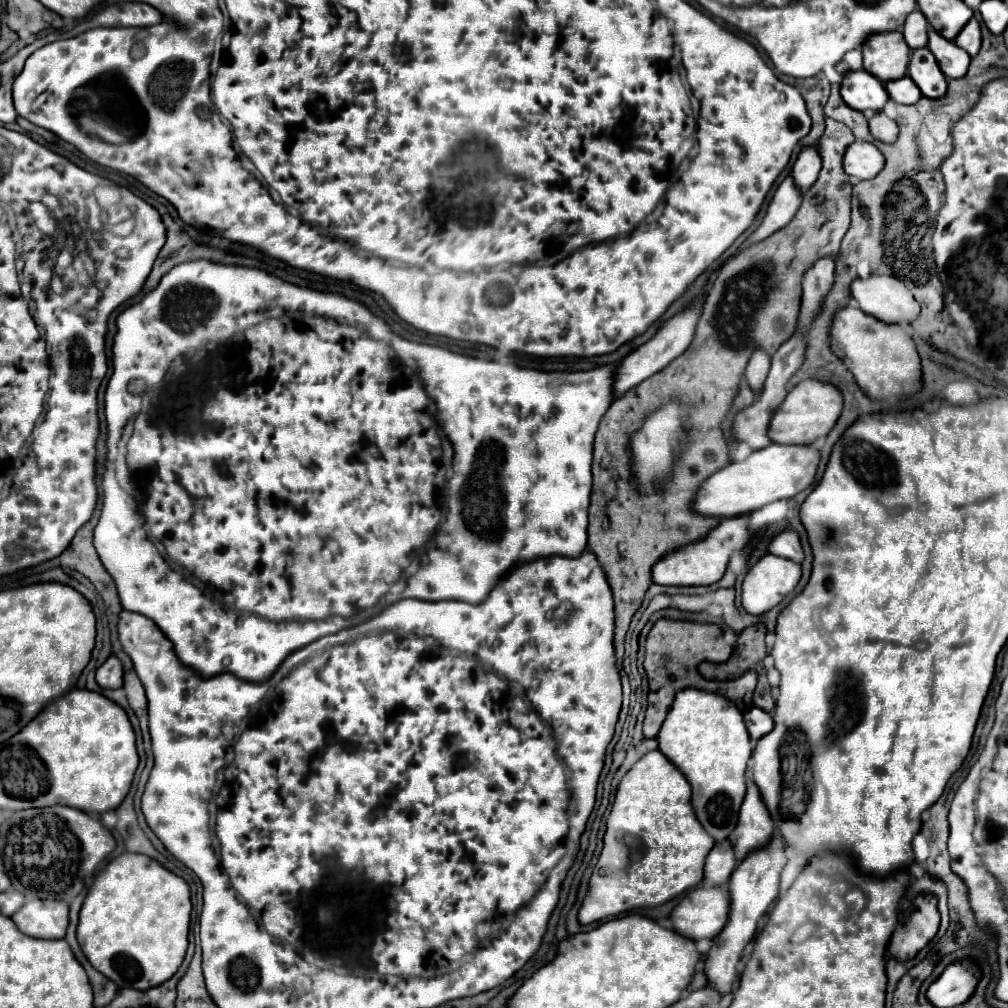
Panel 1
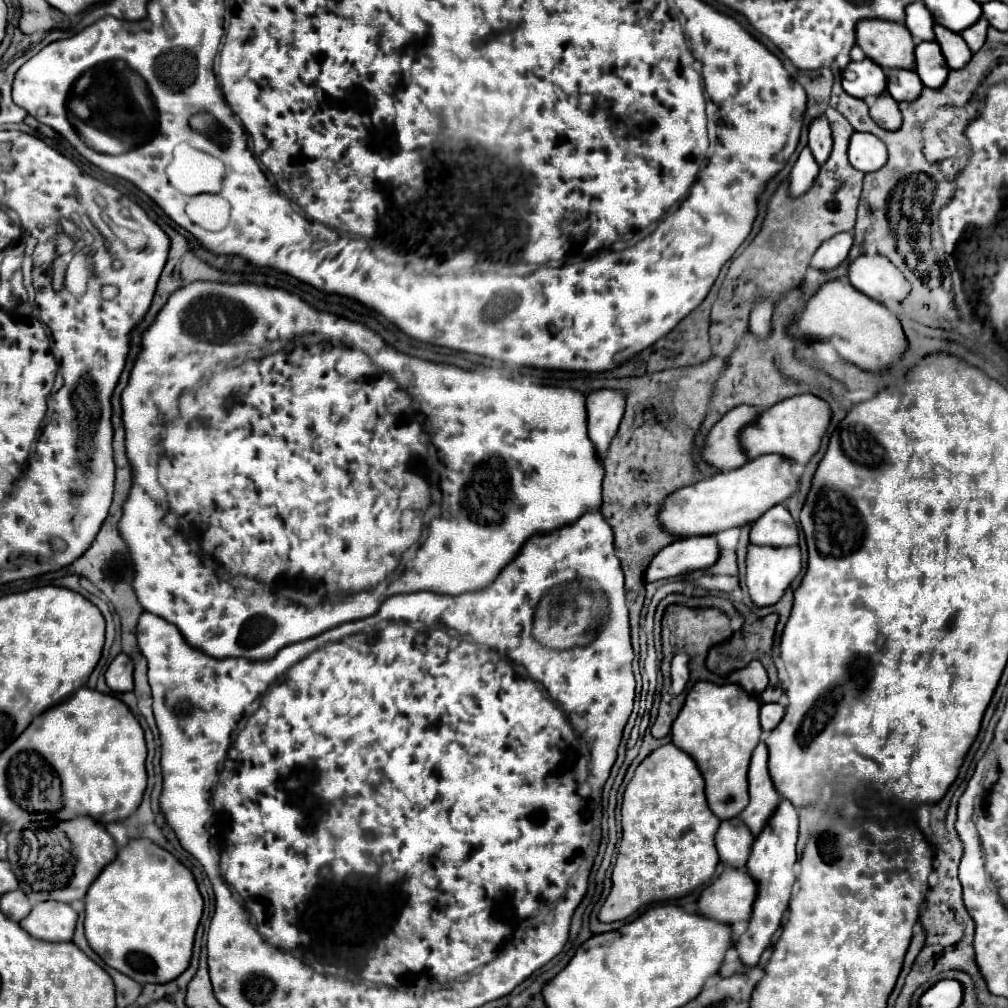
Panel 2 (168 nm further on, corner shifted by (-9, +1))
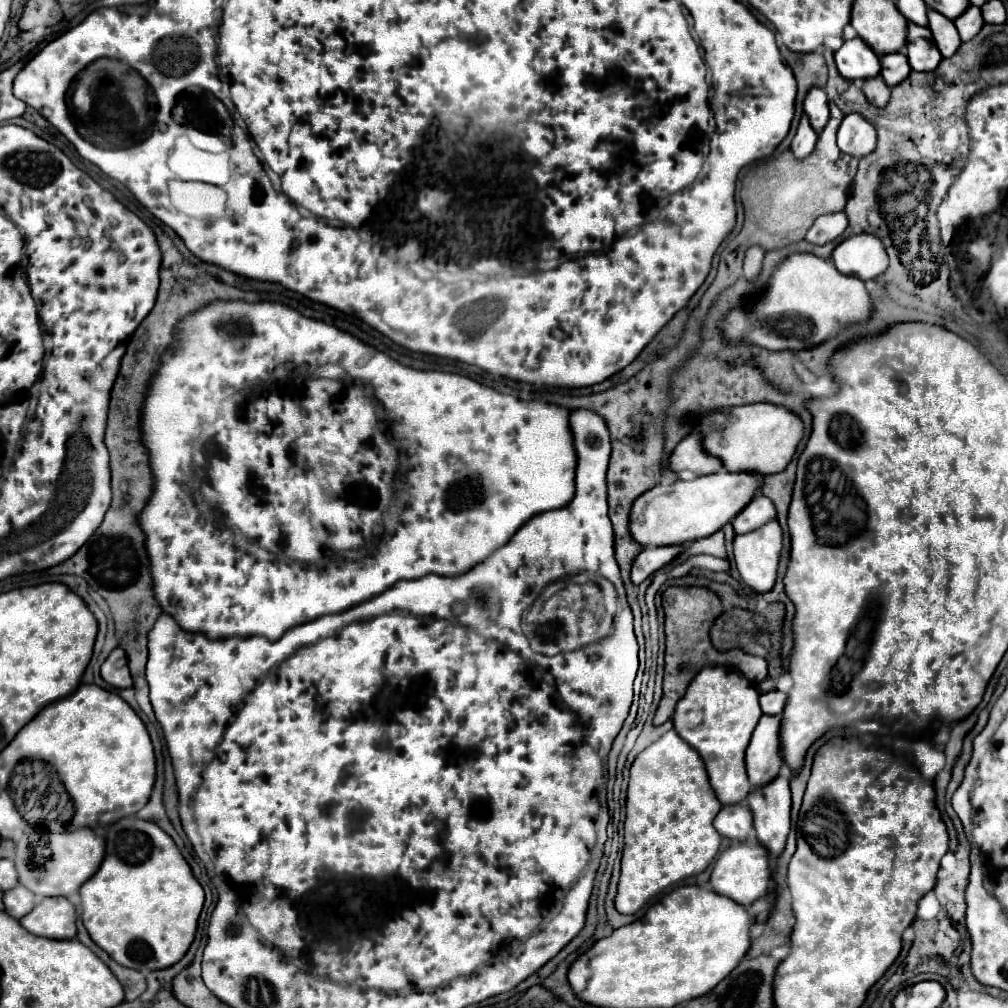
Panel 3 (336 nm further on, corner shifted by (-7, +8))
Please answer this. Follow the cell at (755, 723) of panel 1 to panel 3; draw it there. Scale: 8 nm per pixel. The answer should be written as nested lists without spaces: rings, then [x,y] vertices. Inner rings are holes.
[[[773,690],[773,692],[767,692],[767,694],[761,694],[761,710],[763,714],[781,714],[783,708],[785,708],[785,702],[787,702],[787,696],[779,690]]]

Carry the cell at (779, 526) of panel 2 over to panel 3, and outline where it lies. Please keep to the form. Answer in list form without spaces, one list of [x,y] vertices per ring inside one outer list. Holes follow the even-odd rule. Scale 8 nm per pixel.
[[[755,496],[735,518],[733,518],[733,530],[735,534],[745,534],[751,532],[755,528],[759,528],[759,524],[763,524],[765,520],[775,518],[775,506],[769,498],[765,496]]]

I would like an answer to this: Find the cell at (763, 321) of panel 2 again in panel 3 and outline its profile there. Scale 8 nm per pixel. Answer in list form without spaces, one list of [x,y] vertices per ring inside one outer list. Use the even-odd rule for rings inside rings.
[[[751,246],[751,248],[745,252],[745,260],[743,260],[743,272],[745,272],[745,278],[747,278],[747,280],[755,278],[755,276],[761,272],[763,254],[765,254],[765,250],[763,250],[761,246]]]

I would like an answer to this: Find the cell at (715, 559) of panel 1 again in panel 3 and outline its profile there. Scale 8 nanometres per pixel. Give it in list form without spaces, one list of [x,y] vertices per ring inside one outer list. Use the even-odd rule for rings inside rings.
[[[659,546],[659,548],[643,548],[633,562],[631,580],[639,586],[645,578],[649,578],[655,570],[669,564],[683,548],[681,546]]]

